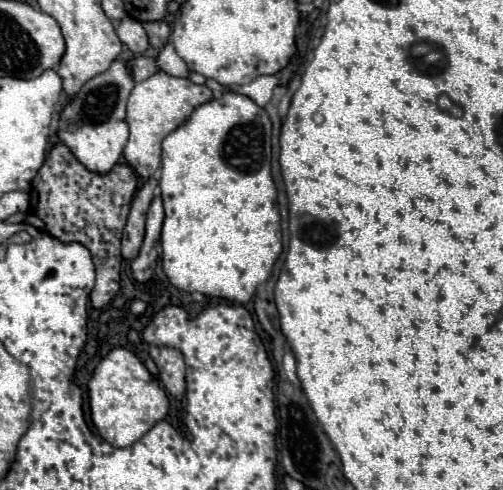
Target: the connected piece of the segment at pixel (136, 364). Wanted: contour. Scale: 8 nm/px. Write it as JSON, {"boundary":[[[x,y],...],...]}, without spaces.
{"boundary":[[[117,347],[111,349],[95,367],[93,377],[87,383],[91,419],[99,435],[113,447],[129,447],[139,441],[157,421],[165,419],[169,411],[167,393],[161,389],[159,381],[149,375],[145,365],[135,357],[135,353]]]}

